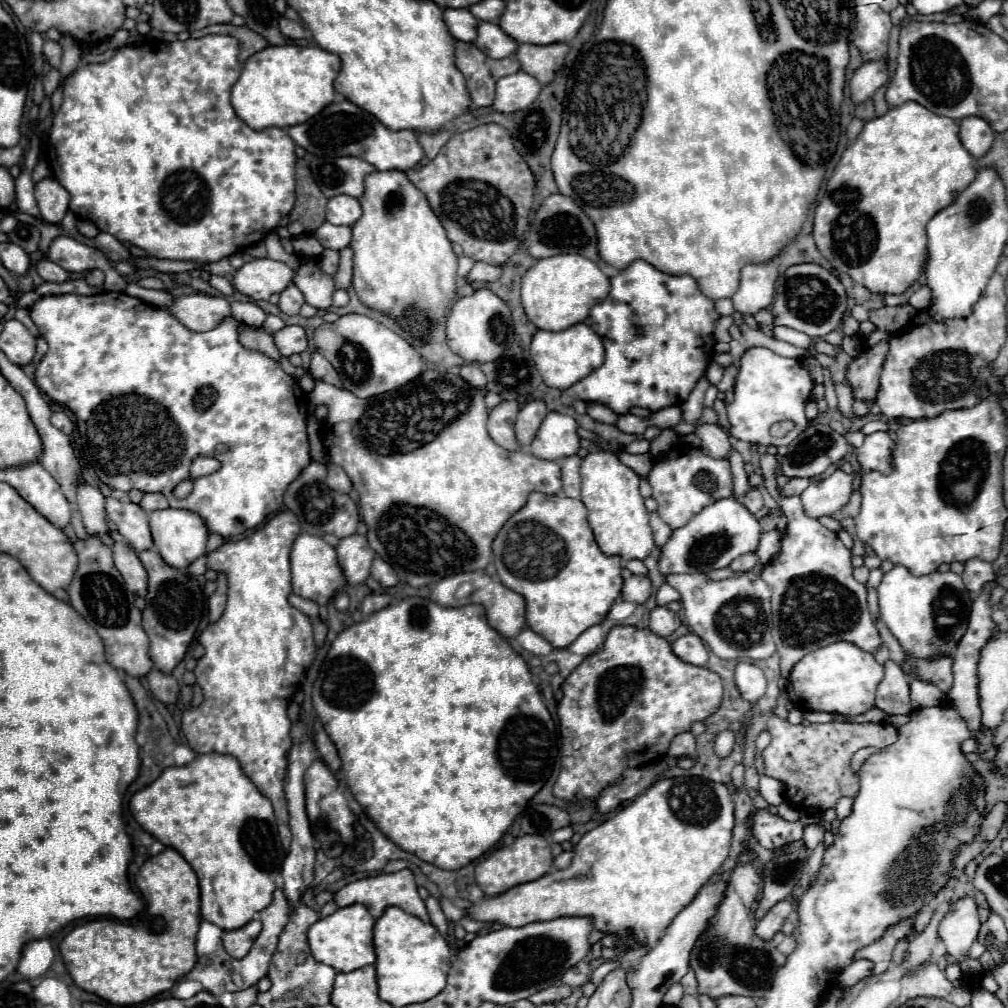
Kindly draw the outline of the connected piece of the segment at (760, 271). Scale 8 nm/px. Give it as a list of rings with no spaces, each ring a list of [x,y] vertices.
[[[776,260],[744,266],[740,288],[732,296],[734,310],[740,314],[756,314],[762,308],[768,308],[774,300],[776,278],[778,278]]]

